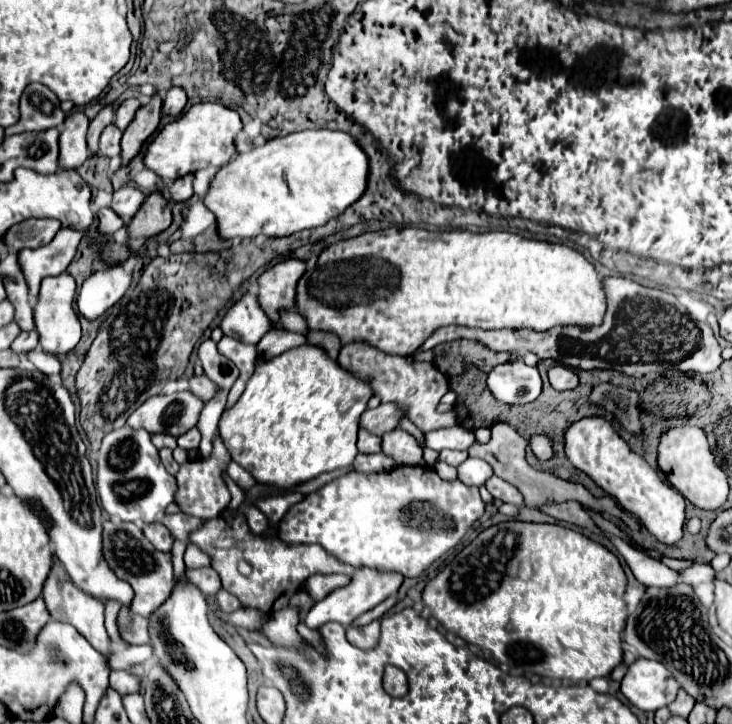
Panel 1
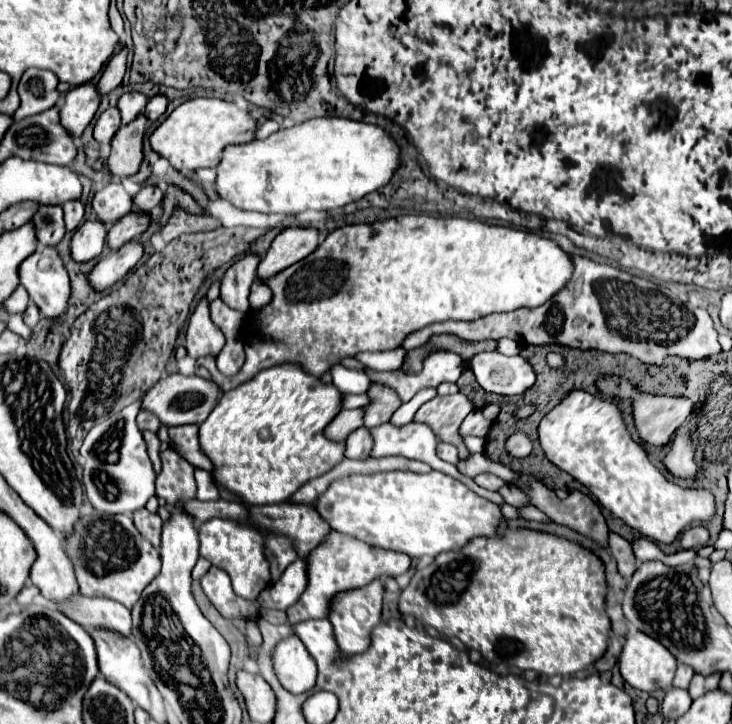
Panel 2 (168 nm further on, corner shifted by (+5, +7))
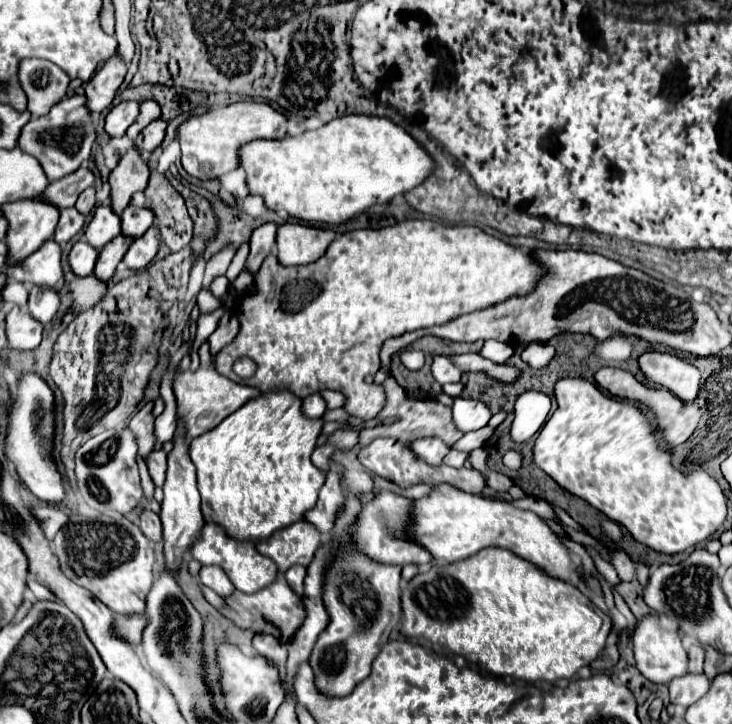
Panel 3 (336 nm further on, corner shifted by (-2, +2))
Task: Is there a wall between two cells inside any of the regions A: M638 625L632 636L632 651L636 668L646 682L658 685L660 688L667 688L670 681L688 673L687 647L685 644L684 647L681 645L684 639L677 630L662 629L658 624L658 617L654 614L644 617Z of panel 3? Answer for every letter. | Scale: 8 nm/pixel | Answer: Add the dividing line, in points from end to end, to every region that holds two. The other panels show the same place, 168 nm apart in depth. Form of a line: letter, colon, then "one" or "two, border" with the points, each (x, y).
A: one

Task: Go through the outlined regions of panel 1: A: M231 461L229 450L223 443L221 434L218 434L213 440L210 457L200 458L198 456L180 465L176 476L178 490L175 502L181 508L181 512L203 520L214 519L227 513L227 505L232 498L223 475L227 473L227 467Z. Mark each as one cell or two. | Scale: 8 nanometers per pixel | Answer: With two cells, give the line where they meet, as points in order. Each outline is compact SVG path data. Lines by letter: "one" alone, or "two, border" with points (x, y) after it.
A: one

